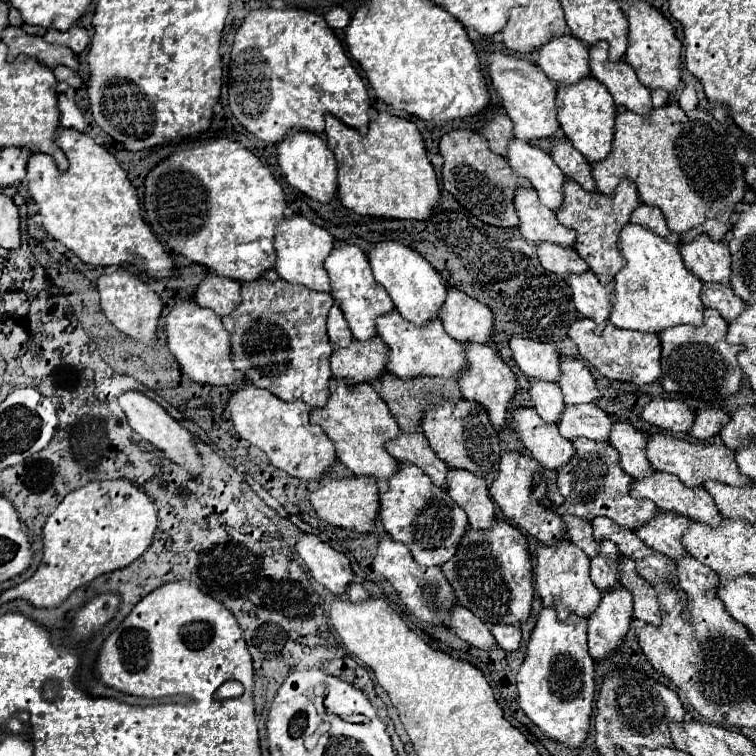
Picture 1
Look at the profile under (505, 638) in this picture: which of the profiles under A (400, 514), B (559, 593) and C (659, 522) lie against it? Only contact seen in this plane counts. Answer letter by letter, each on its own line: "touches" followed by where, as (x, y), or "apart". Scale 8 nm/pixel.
A: apart
B: apart
C: apart

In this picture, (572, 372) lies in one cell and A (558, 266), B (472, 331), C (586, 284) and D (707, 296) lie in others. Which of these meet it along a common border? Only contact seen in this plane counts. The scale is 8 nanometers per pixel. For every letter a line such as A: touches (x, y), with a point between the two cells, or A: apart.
A: apart
B: apart
C: apart
D: apart

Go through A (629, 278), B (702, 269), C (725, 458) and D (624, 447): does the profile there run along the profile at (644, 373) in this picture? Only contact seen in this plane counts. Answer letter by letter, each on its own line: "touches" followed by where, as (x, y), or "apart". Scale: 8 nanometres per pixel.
A: touches (631, 329)
B: apart
C: apart
D: apart

